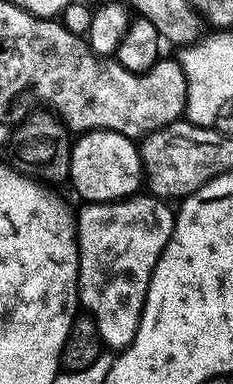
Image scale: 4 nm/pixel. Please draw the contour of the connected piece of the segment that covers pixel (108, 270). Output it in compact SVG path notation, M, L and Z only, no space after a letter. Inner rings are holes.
M136 194L126 200L110 200L100 204L84 203L82 207L75 218L79 243L79 303L82 311L95 321L104 345L111 350L122 350L131 345L137 334L157 258L161 258L173 234L175 212L168 201L150 194Z

